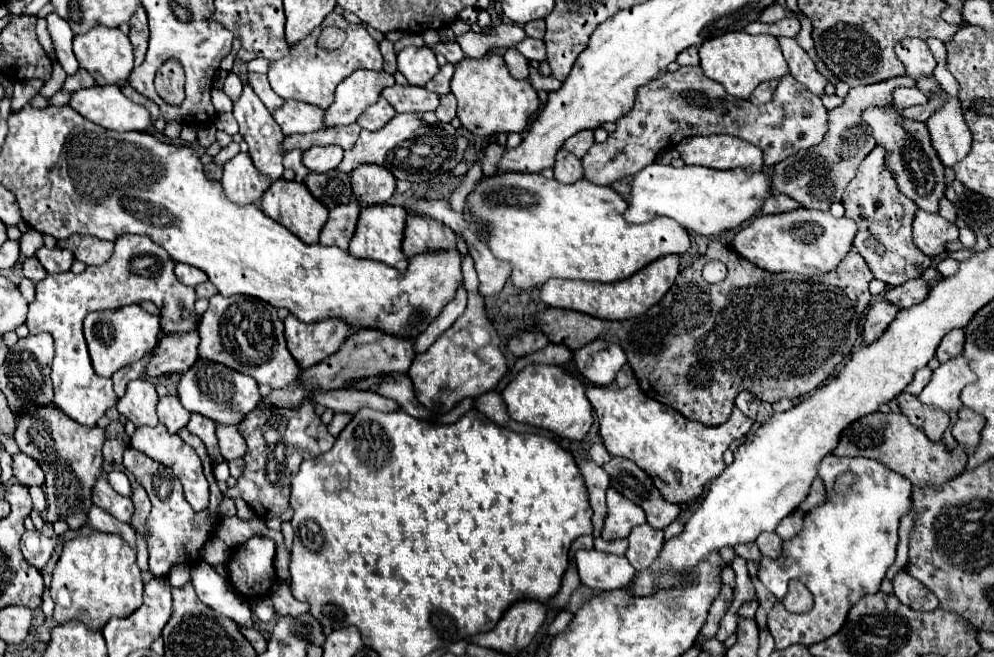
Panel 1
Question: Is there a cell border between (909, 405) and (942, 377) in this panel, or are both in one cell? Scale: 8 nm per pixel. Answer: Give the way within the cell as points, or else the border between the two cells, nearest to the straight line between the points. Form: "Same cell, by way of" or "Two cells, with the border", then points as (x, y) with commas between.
Two cells, with the border (917, 396), (917, 398), (925, 406), (935, 407), (937, 410), (942, 410), (945, 414), (948, 414)

